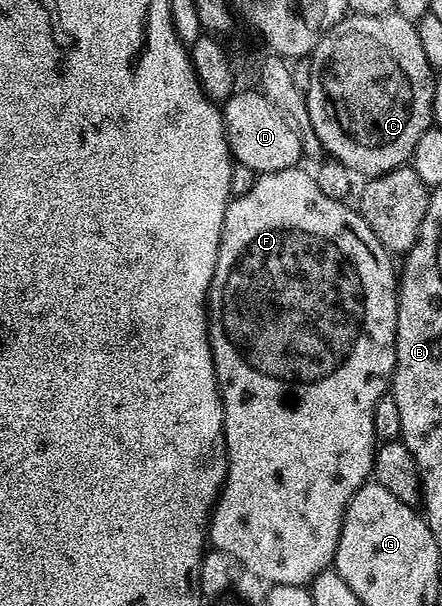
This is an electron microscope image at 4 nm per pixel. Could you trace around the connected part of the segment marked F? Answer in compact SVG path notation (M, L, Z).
M302 167L276 171L275 173L263 173L255 176L254 186L248 191L248 195L234 197L230 204L226 206L224 215L224 227L220 235L220 247L216 255L216 271L212 275L210 284L210 295L208 298L208 328L210 331L210 350L214 360L214 374L218 380L218 394L222 396L222 414L224 415L224 439L226 440L226 481L218 494L218 499L214 503L214 512L210 515L208 526L208 541L213 548L224 551L228 555L233 555L248 567L248 571L260 575L260 579L270 585L304 585L309 586L311 581L316 579L326 569L331 568L336 555L336 547L340 543L340 531L342 530L342 520L347 503L356 495L358 488L367 484L371 480L374 472L374 451L376 448L376 438L372 427L372 411L376 411L376 403L387 396L394 379L394 364L396 363L396 319L398 318L398 277L396 276L396 265L393 265L392 255L372 235L372 227L364 223L361 213L357 208L351 207L346 201L328 199L324 191L320 191L318 182L313 172L305 173Z

